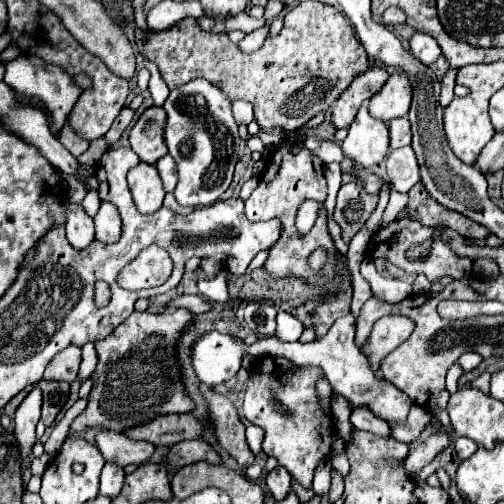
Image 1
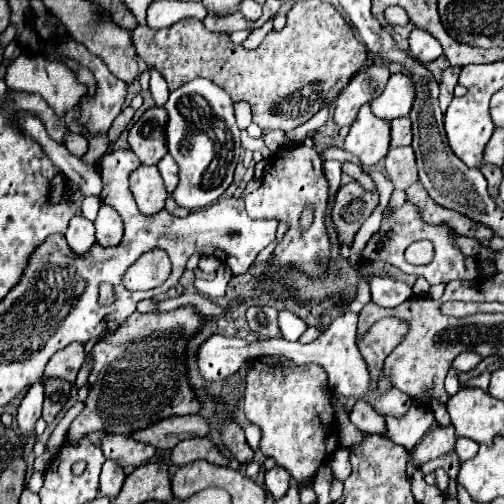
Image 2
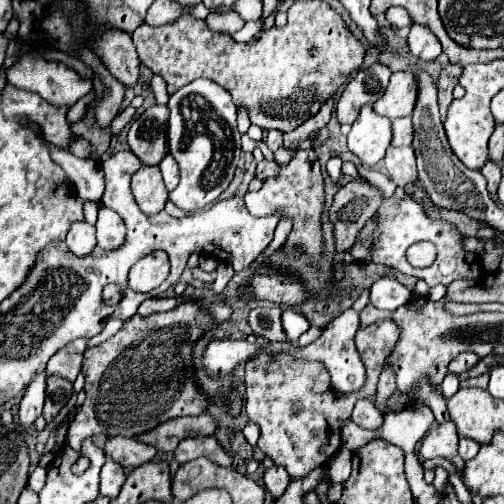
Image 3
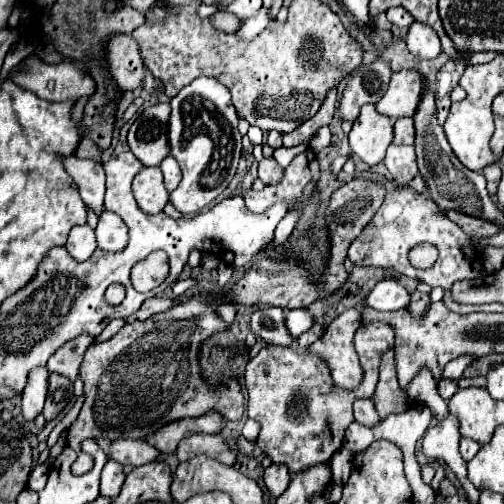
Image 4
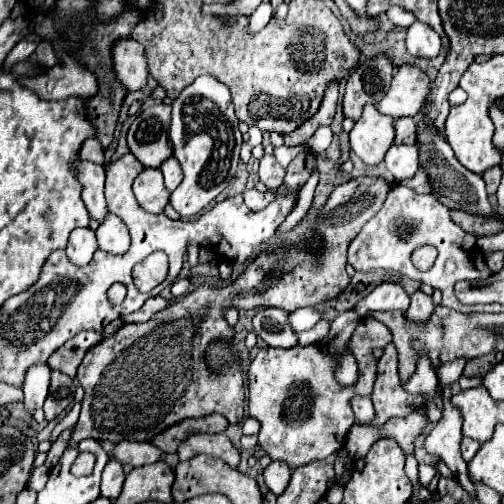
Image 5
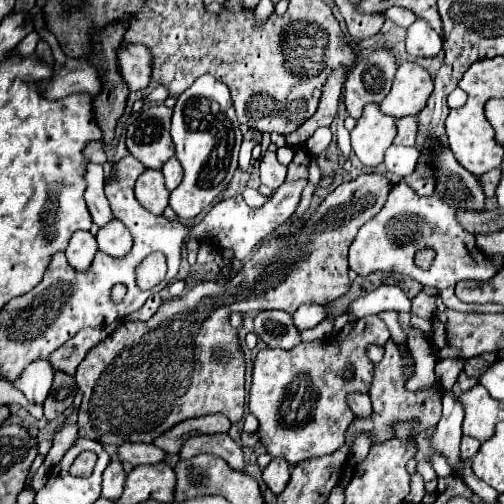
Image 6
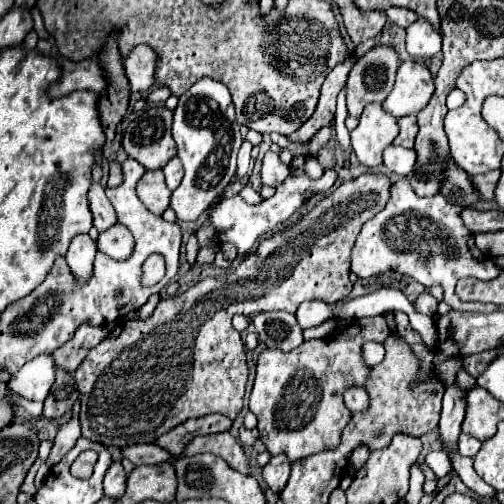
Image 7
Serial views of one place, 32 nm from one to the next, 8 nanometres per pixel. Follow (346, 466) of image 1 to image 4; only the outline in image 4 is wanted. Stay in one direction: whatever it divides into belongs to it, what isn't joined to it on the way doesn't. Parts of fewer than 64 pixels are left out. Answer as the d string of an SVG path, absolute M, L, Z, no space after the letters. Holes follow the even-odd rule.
M345 447L336 452L331 460L332 482L336 484L346 484L352 470L353 454Z

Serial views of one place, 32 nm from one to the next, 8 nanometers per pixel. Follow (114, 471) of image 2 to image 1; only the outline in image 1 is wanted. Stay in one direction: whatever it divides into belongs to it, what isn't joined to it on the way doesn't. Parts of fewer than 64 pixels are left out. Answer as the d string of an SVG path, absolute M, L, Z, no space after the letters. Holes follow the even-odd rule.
M106 462L100 474L100 494L108 496L108 498L116 498L116 494L120 494L122 484L124 484L124 470L112 462Z

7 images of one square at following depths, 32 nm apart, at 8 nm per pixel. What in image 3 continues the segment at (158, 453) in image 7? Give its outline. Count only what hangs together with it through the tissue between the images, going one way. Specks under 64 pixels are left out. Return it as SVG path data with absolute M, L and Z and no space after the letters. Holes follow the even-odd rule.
M110 438L106 442L106 456L110 456L114 462L122 466L142 466L150 462L158 450L154 446L148 446L136 438Z

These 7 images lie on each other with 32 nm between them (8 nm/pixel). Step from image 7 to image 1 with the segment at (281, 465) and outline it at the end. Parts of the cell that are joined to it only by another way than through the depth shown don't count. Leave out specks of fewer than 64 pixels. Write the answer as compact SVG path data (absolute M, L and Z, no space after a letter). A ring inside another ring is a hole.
M276 466L276 468L278 468L278 470L268 472L266 484L268 484L268 490L272 492L272 496L274 496L276 500L284 500L284 496L290 492L292 476L290 476L282 466Z

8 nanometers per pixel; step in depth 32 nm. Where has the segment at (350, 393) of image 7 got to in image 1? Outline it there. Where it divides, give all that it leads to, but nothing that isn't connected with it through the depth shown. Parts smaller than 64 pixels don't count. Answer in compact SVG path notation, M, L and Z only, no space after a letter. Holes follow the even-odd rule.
M366 406L354 408L352 416L350 416L350 422L358 430L366 430L366 432L372 432L372 434L378 434L378 436L390 436L388 424L384 424L382 418L376 418L376 414L372 414Z

